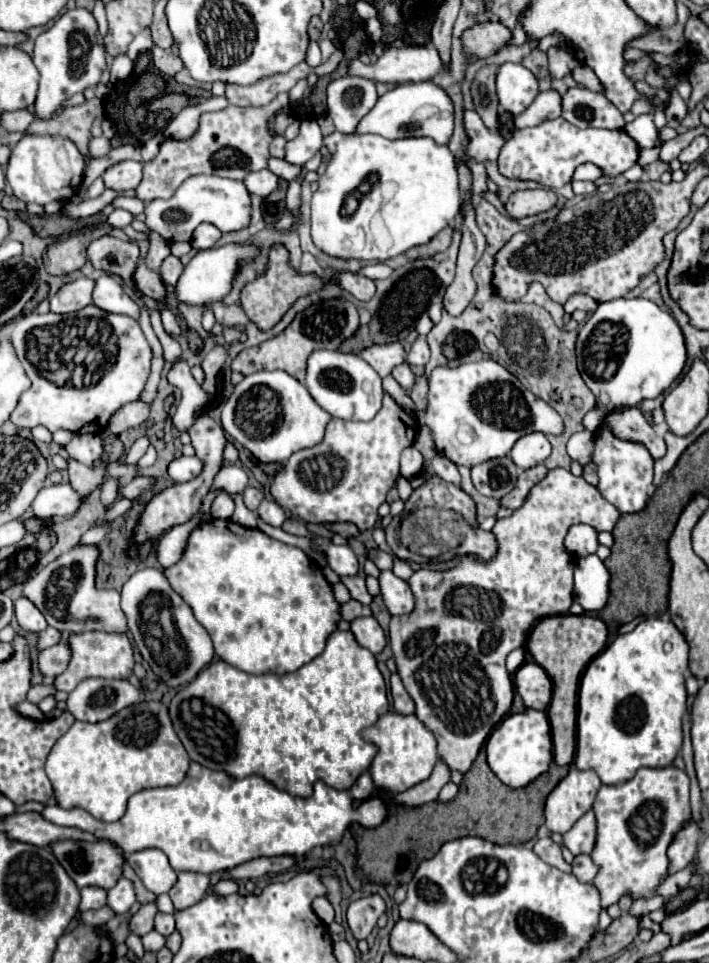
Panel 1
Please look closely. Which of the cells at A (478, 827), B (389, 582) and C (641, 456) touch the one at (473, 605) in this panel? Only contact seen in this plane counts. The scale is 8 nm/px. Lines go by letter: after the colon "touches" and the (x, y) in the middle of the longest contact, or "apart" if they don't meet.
A: touches (471, 764)
B: touches (413, 599)
C: touches (608, 501)

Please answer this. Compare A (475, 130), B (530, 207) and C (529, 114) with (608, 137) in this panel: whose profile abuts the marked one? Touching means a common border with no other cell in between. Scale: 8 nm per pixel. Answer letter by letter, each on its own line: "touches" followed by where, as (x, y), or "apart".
A: touches (501, 148)
B: touches (548, 188)
C: touches (536, 125)

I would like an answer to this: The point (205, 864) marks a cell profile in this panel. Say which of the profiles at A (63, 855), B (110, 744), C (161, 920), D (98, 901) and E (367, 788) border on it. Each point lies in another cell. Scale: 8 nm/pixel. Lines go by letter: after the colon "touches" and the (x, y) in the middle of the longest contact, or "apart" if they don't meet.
A: touches (114, 843)
B: touches (127, 800)
C: apart
D: apart
E: touches (351, 796)

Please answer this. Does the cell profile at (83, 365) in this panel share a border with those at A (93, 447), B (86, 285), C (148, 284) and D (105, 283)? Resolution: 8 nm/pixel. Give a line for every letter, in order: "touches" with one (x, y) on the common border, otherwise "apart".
A: touches (86, 433)
B: touches (72, 311)
C: apart
D: touches (113, 312)

